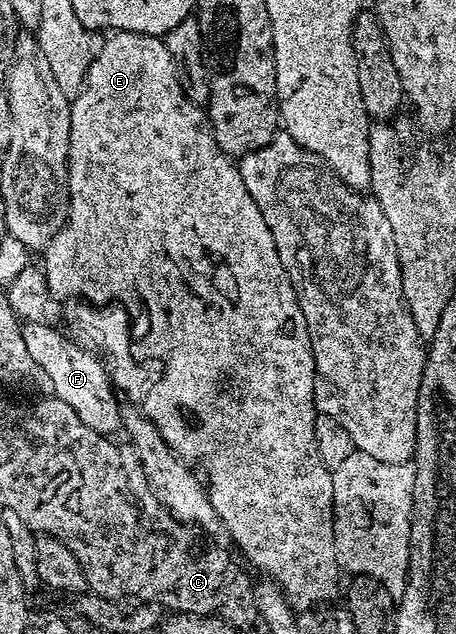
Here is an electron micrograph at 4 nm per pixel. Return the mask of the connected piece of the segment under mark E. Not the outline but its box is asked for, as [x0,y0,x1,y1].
[41,31,341,611]

